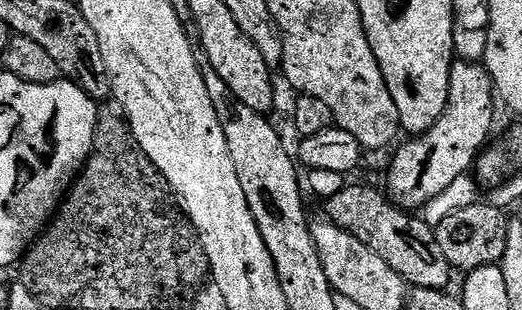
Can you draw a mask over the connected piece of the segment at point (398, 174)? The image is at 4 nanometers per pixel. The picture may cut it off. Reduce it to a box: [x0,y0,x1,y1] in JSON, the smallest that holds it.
[388,61,498,212]

